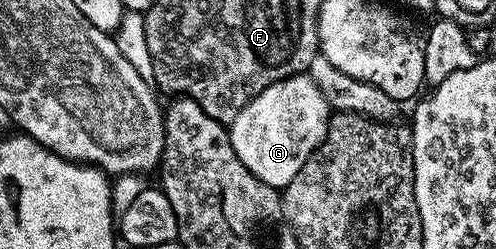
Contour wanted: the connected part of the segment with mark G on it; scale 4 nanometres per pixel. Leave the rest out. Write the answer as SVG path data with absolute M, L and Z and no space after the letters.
M307 74L287 76L254 97L230 122L232 145L246 170L272 188L283 190L302 170L302 162L324 140L330 109L324 91Z

